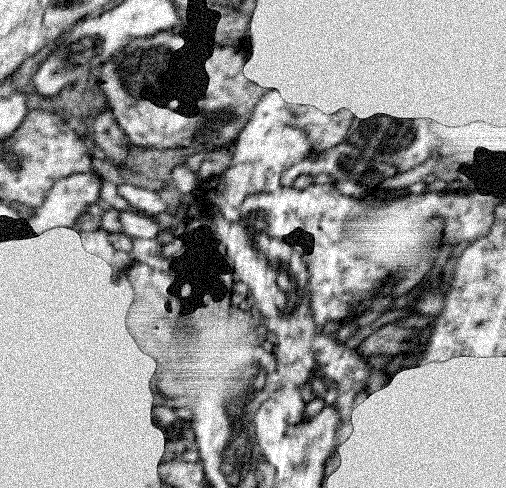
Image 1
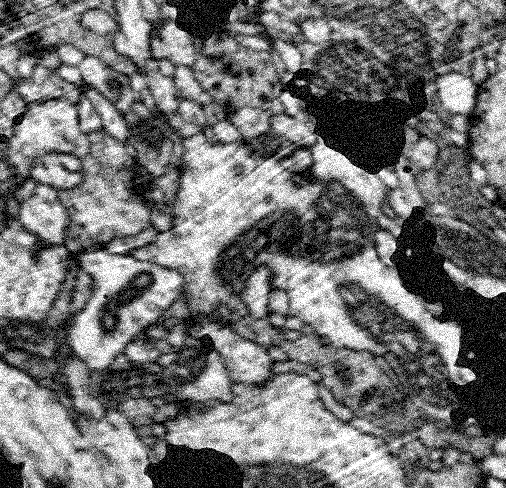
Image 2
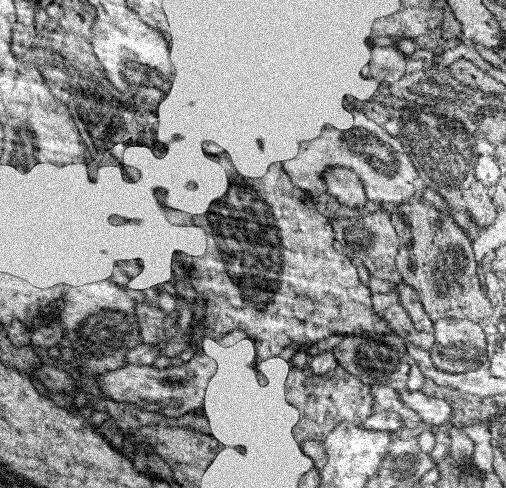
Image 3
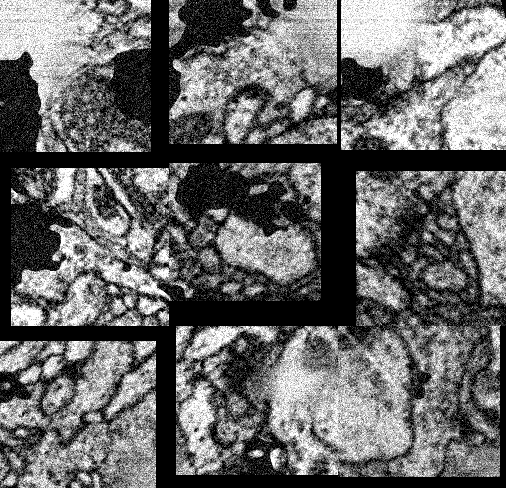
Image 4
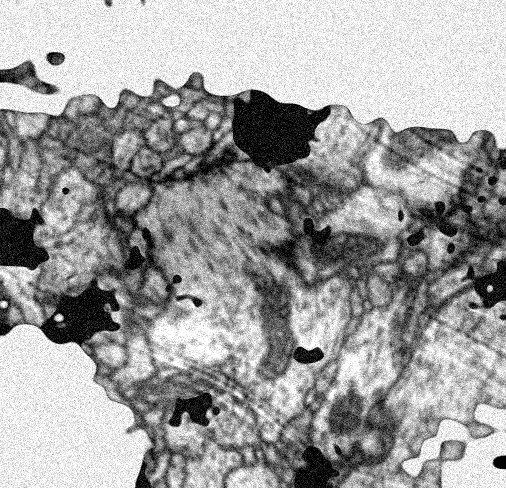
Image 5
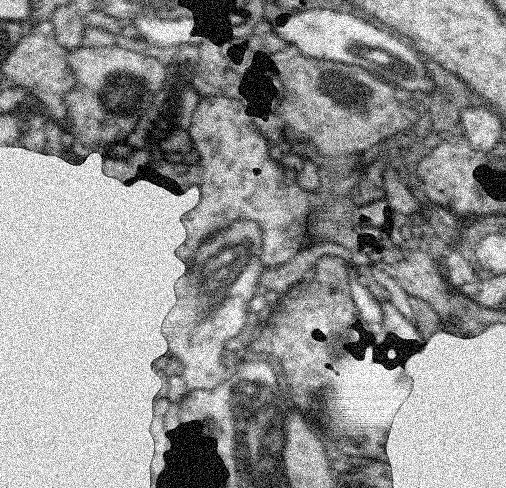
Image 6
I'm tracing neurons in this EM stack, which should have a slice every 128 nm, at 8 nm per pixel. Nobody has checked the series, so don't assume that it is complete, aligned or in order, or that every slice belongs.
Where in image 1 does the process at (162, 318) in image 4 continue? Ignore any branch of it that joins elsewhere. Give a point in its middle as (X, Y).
(139, 276)

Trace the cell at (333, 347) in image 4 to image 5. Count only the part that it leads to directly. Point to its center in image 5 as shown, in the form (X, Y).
(430, 138)

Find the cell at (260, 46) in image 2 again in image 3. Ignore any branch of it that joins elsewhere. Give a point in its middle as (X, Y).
(429, 193)

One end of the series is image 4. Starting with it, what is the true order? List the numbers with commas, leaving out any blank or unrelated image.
4, 1, 6, 5, 3, 2

